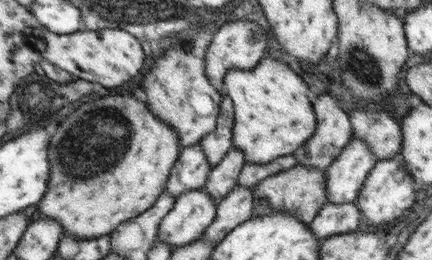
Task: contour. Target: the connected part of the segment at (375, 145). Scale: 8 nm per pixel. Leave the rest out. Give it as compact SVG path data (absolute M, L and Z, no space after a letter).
M365 107L350 112L354 136L363 139L378 161L395 157L402 149L402 130L389 109Z

